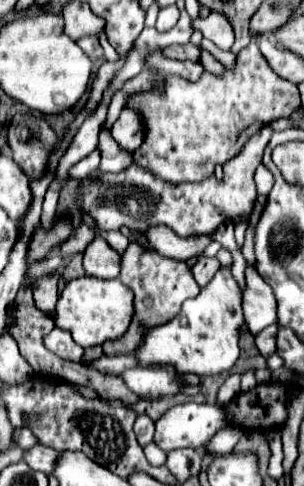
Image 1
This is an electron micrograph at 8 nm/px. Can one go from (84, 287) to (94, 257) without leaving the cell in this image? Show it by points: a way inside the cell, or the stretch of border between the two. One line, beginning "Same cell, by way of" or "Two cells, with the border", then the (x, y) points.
Two cells, with the border (84, 275), (100, 279), (118, 278)

